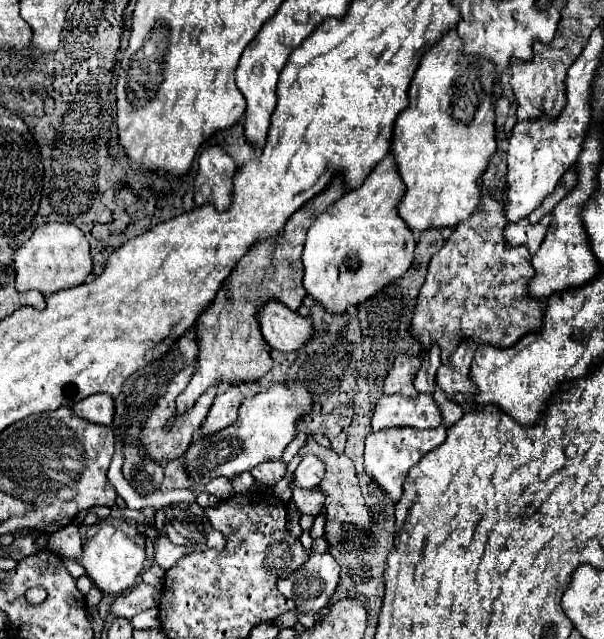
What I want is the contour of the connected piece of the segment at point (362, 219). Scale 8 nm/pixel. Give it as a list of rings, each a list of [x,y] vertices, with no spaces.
[[[388,154],[358,190],[346,192],[312,222],[302,254],[302,284],[306,294],[326,312],[344,314],[350,306],[358,306],[382,292],[410,268],[416,240],[394,210],[398,198],[402,198],[402,190],[402,180],[394,170],[394,158]]]

